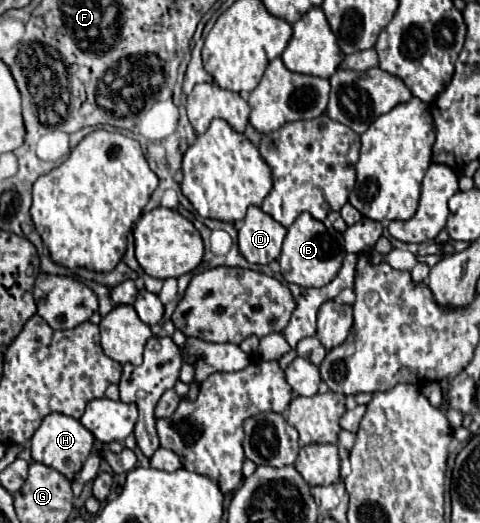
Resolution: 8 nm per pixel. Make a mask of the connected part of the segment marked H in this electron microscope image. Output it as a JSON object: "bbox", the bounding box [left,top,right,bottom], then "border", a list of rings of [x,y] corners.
{"bbox":[31,412,103,480],"border":[[[53,412],[53,414],[45,416],[45,420],[41,422],[41,426],[37,428],[37,432],[31,438],[31,456],[33,456],[33,460],[55,468],[57,472],[65,474],[69,480],[83,466],[83,462],[89,458],[91,452],[101,454],[103,444],[79,420],[75,420],[71,416],[65,416],[61,412]]]}

